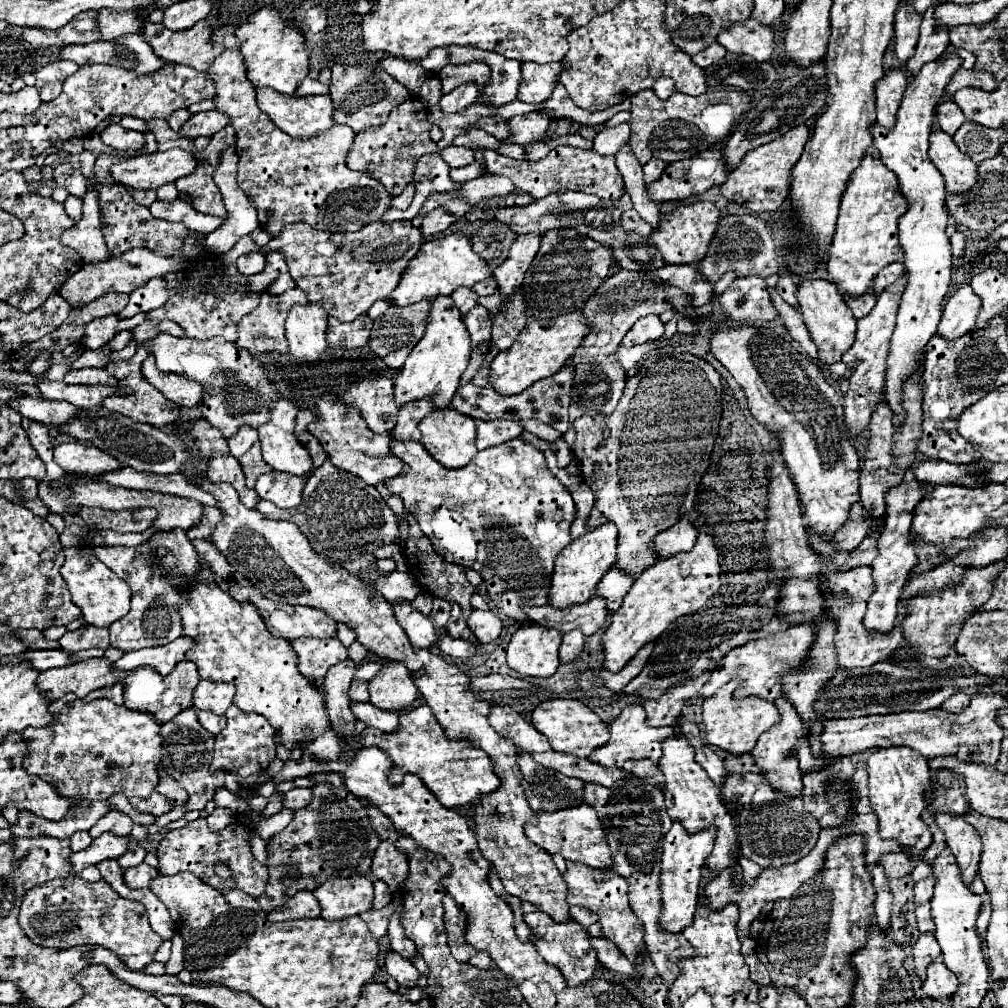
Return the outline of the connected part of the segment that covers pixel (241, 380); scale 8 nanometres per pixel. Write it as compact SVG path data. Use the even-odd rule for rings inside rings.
M158 334L152 340L152 354L156 358L156 366L162 372L182 375L202 384L202 414L204 418L218 428L224 438L232 432L238 432L240 426L258 428L268 420L266 404L270 400L280 398L274 384L268 382L266 372L256 358L244 348L238 348L232 342L222 338L210 340L194 340L194 338L174 338L170 334Z

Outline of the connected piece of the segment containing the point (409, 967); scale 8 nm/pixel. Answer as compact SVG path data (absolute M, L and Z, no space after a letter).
M388 950L388 954L386 954L385 968L392 978L398 980L399 985L409 988L415 986L420 977L418 970L410 960L398 956L398 954L392 952L392 950Z

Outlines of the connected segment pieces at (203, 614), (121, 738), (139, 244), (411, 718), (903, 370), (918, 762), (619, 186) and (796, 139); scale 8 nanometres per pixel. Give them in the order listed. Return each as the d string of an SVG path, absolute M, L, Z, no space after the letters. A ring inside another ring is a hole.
M206 564L198 576L180 586L186 602L178 606L182 616L182 636L194 640L186 660L194 662L200 678L212 682L230 682L236 686L236 706L242 712L264 716L274 728L276 738L286 746L298 746L300 738L316 738L330 730L326 706L316 686L298 672L296 656L288 640L272 636L254 604L236 602L216 582Z
M66 694L60 700L50 704L50 714L52 714L52 722L46 728L26 728L26 732L22 732L22 740L26 742L26 758L24 758L24 768L28 774L34 774L38 778L42 778L44 782L52 784L58 792L58 796L62 798L76 798L80 796L82 800L106 800L114 794L124 794L124 796L148 796L156 786L158 786L158 764L162 760L162 738L158 736L158 724L154 722L152 716L146 716L146 712L134 712L128 710L126 706L116 706L112 700L96 700L96 702L82 702L78 696L74 694Z
M82 152L80 154L80 172L88 182L92 182L92 188L98 192L98 202L102 210L102 232L106 246L110 250L110 258L118 258L120 254L132 250L132 248L148 248L152 252L160 252L164 256L174 256L182 250L182 242L186 236L190 236L190 230L184 224L172 224L166 220L156 220L146 206L136 204L136 200L130 196L130 192L120 184L108 184L98 182L94 176L94 160L96 154Z
M426 704L400 714L400 724L394 732L386 734L376 728L364 728L358 740L364 748L376 746L390 756L394 768L388 780L392 786L400 786L404 774L416 774L444 808L464 806L476 796L494 792L500 784L486 752L472 748L466 740L448 740Z
M944 52L938 60L926 64L916 76L908 80L894 128L886 130L880 124L872 126L874 144L880 150L880 160L898 176L900 190L908 200L908 210L898 222L900 244L904 248L904 266L908 270L908 286L902 294L898 324L890 340L884 384L884 396L890 410L894 412L892 420L896 430L900 430L906 418L906 412L902 408L902 384L924 364L926 346L928 340L936 334L936 326L942 318L942 302L950 286L952 248L946 236L946 184L938 168L934 168L934 164L930 164L928 160L928 136L932 132L932 118L936 114L936 106L944 94L944 88L960 66L962 58L956 52Z
M882 748L868 756L868 776L870 808L878 816L880 836L898 840L900 848L906 850L910 858L922 856L932 844L932 832L922 820L922 812L932 800L932 772L926 758L910 748Z
M558 146L552 152L548 152L546 158L538 162L526 162L526 160L514 160L508 156L502 156L494 150L484 150L486 158L486 170L490 174L502 174L514 180L516 188L524 193L532 195L535 199L543 198L552 192L564 194L564 192L584 192L594 194L598 198L612 198L615 201L626 194L622 174L616 168L614 156L600 156L596 150L578 150L572 146Z
M800 124L798 128L792 128L790 132L786 132L786 136L780 136L764 146L754 148L754 152L746 154L740 166L728 174L728 180L720 186L722 196L730 202L738 202L750 208L756 214L778 210L782 202L788 198L790 184L792 184L792 166L802 156L802 150L808 138L810 138L810 126Z

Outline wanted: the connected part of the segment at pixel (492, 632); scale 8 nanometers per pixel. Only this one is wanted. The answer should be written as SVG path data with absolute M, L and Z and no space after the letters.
M472 610L470 618L468 618L468 626L474 632L474 636L478 638L478 642L488 644L492 640L496 640L502 632L502 622L494 612L484 612L484 610Z

